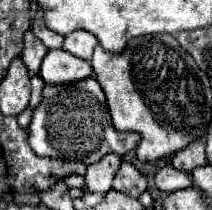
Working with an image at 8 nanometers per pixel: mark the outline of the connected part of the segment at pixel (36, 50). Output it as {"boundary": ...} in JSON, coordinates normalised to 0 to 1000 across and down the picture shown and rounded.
{"boundary":[[[146,143],[118,162],[118,229],[99,248],[99,286],[118,295],[118,314],[137,324],[146,352],[184,343],[193,286],[222,257],[222,229],[203,219],[203,200],[184,200],[184,181],[165,181],[165,162],[146,162]]]}

